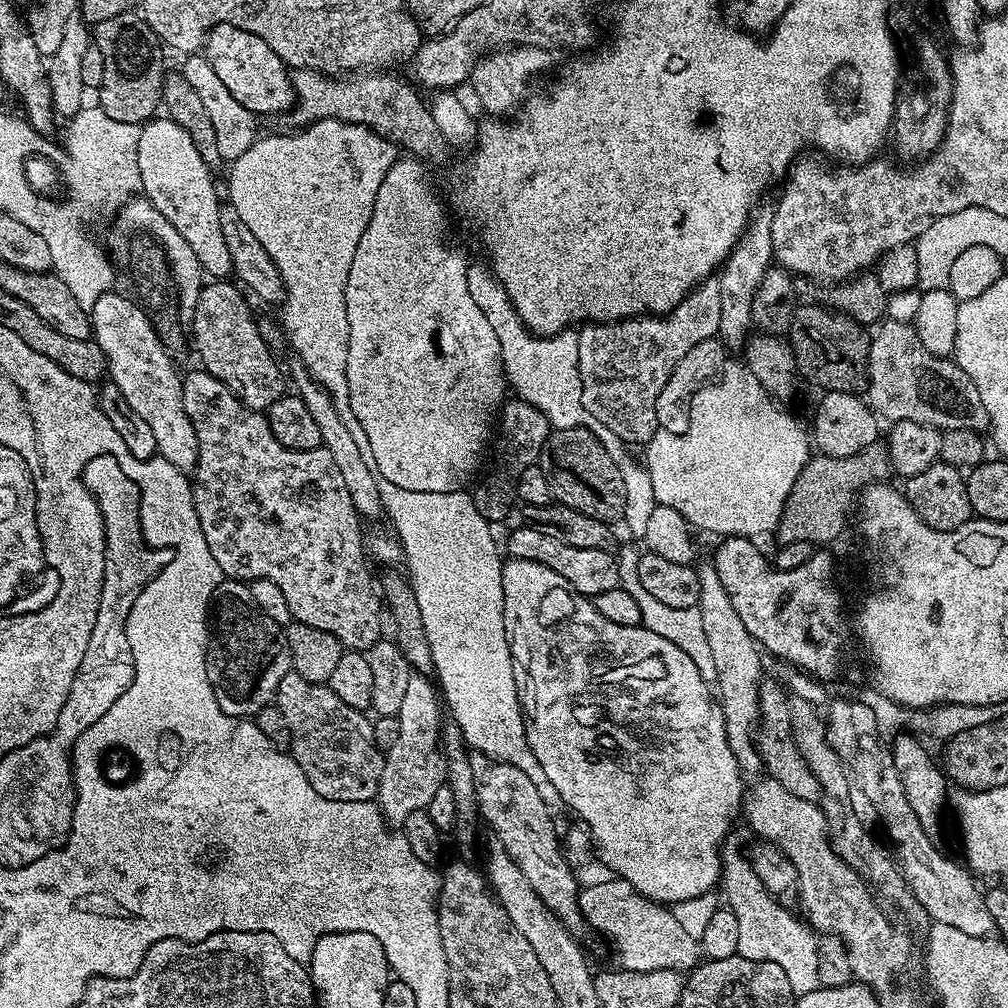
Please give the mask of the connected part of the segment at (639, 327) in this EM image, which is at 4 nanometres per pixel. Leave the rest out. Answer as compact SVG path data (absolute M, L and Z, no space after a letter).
M709 278L696 285L684 301L667 314L649 314L633 316L631 320L613 320L607 326L600 326L597 332L578 335L578 374L582 382L582 402L606 430L614 430L625 445L640 444L647 446L656 435L656 407L658 394L662 394L662 386L670 382L670 374L674 374L674 366L698 346L698 342L713 339L719 333L722 322L722 298L720 285Z

